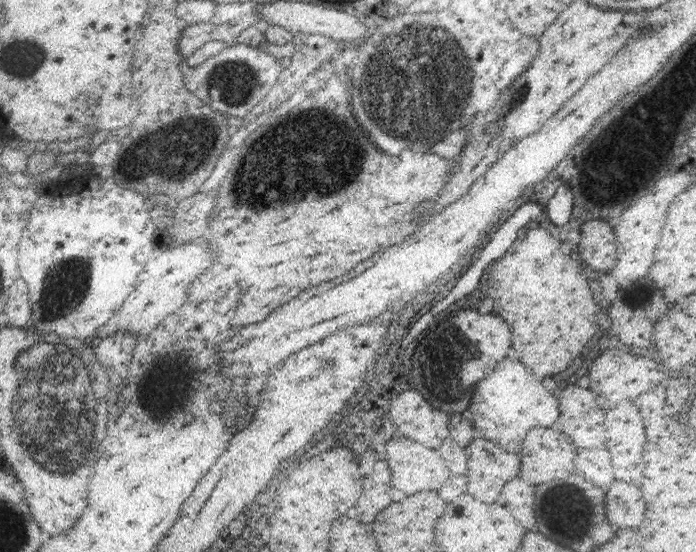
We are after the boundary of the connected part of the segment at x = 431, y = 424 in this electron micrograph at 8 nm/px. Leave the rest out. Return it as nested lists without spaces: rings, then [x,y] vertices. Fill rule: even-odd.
[[[406,390],[394,398],[390,404],[390,416],[402,434],[422,444],[426,444],[426,432],[446,438],[446,426],[450,424],[448,414],[432,408],[416,390]]]

